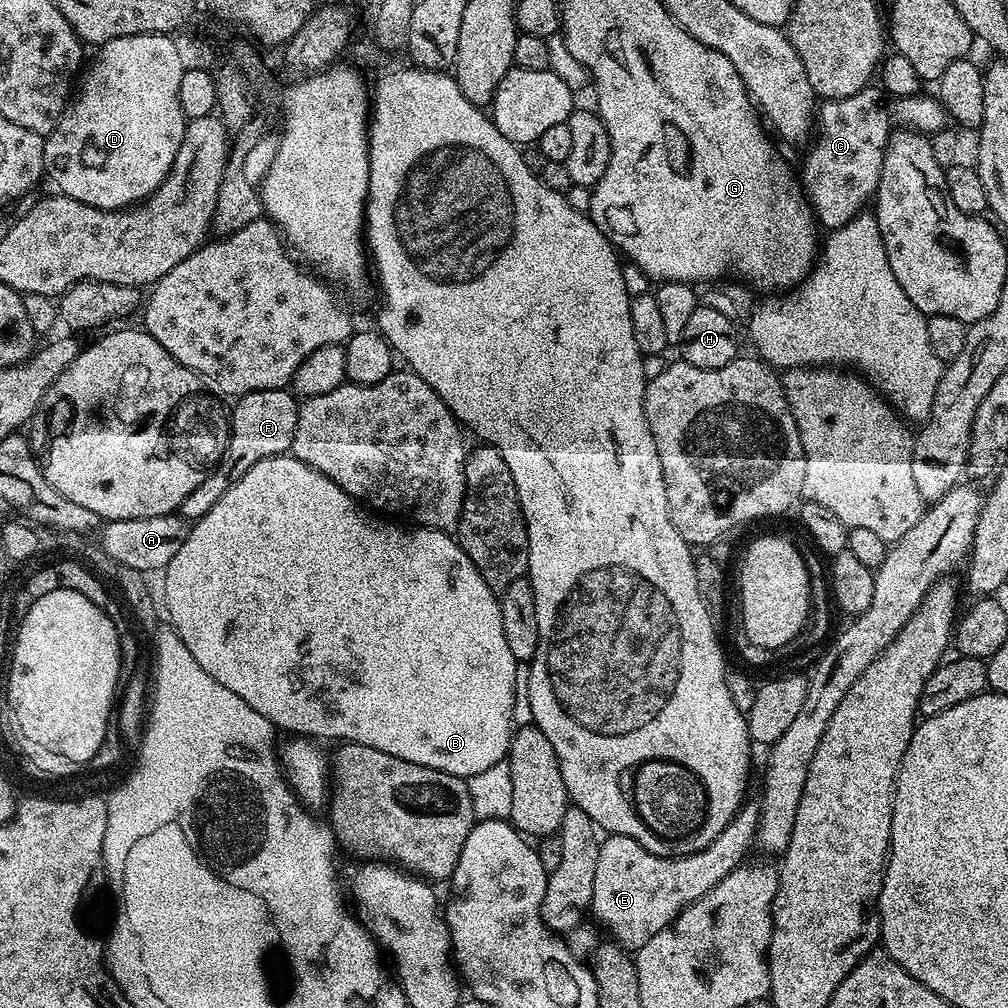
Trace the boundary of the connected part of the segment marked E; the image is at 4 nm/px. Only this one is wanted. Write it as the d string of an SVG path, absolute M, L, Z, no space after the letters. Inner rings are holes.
M745 803L736 813L736 819L729 822L710 846L688 856L655 856L646 850L646 846L638 846L634 838L605 835L598 850L591 915L596 915L597 922L612 932L611 939L621 948L635 950L646 946L654 934L666 930L676 921L682 909L689 908L695 900L702 898L702 894L718 886L726 874L740 867L747 857L744 855L748 847L753 847L759 825L757 805Z

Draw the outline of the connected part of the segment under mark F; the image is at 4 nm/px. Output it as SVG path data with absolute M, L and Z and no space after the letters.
M283 388L254 390L239 397L235 404L236 409L231 409L230 412L228 446L224 449L219 464L193 492L182 498L178 515L184 520L195 522L214 510L214 502L218 502L218 498L222 498L222 494L226 494L226 490L230 490L230 486L238 482L238 478L242 478L242 474L246 474L246 470L250 470L254 462L262 462L262 458L282 456L292 451L300 404L291 391Z

